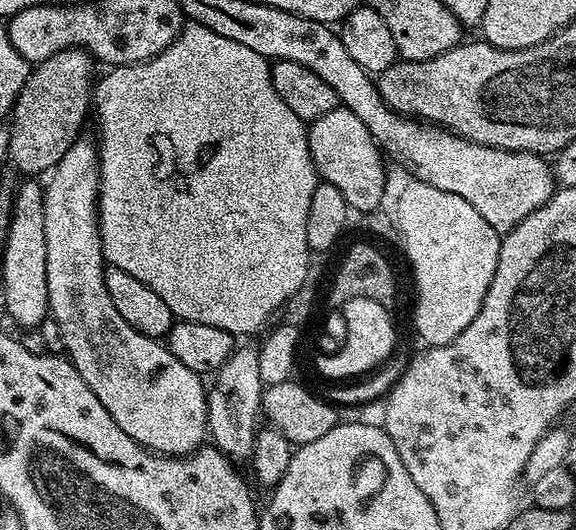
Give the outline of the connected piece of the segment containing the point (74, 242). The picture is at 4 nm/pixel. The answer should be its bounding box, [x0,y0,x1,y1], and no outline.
[43,138,206,457]

